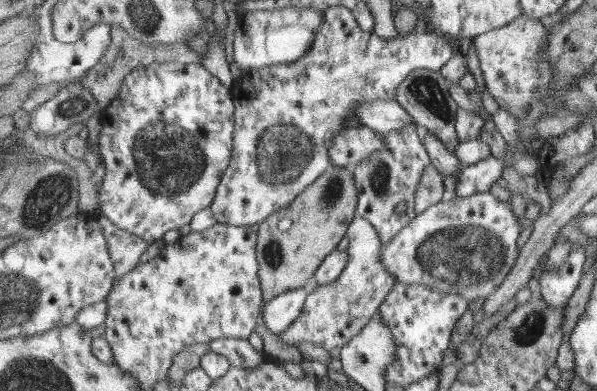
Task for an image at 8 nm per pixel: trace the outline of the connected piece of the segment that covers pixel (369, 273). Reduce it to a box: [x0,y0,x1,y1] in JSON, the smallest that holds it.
[281,215,398,350]

